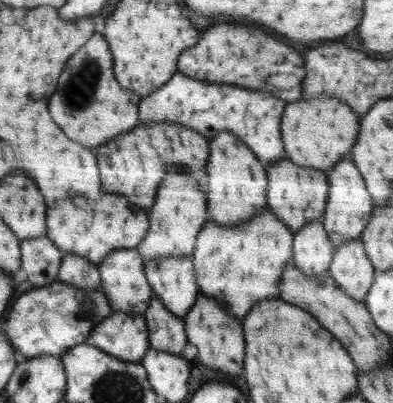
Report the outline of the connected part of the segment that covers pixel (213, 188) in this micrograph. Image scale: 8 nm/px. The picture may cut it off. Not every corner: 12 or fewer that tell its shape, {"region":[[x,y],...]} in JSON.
{"region":[[239,137],[209,143],[209,220],[238,226],[267,210],[266,168]]}

